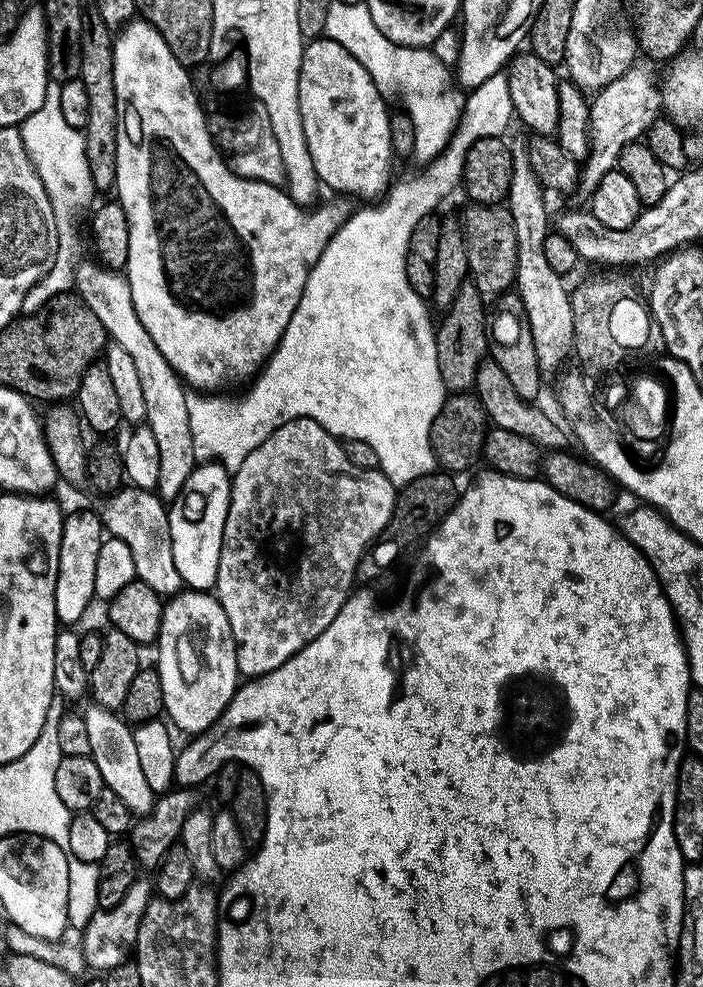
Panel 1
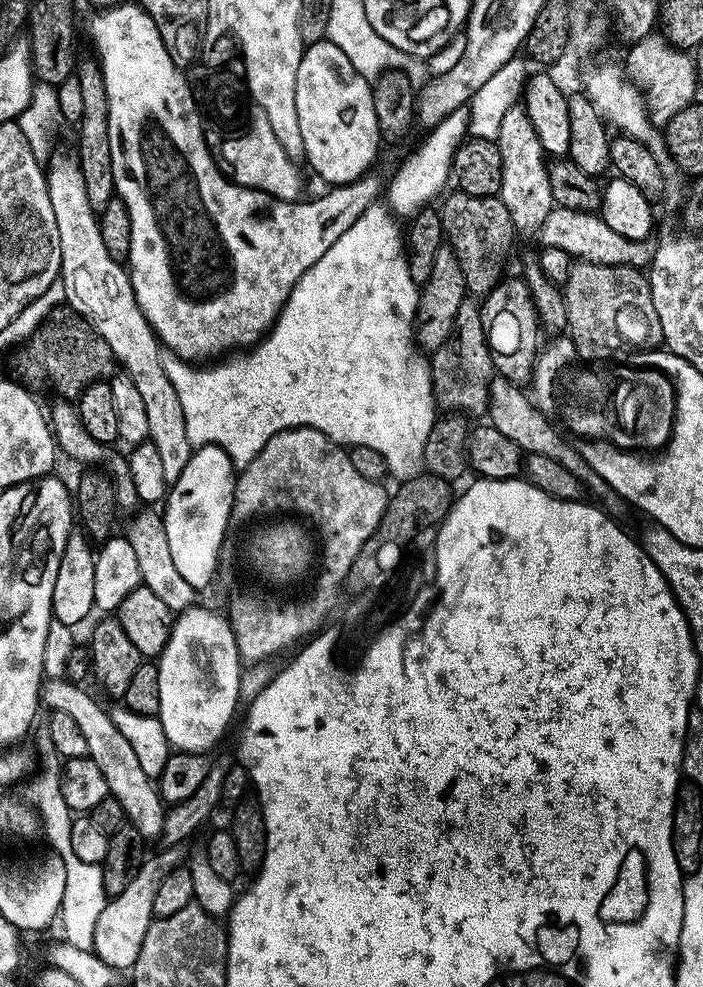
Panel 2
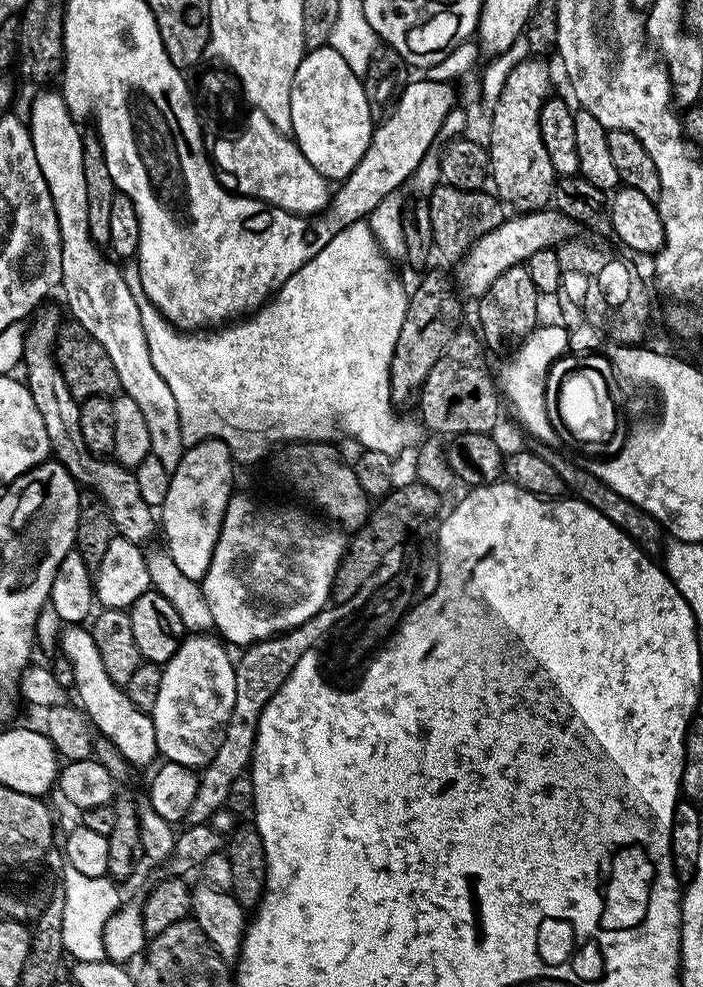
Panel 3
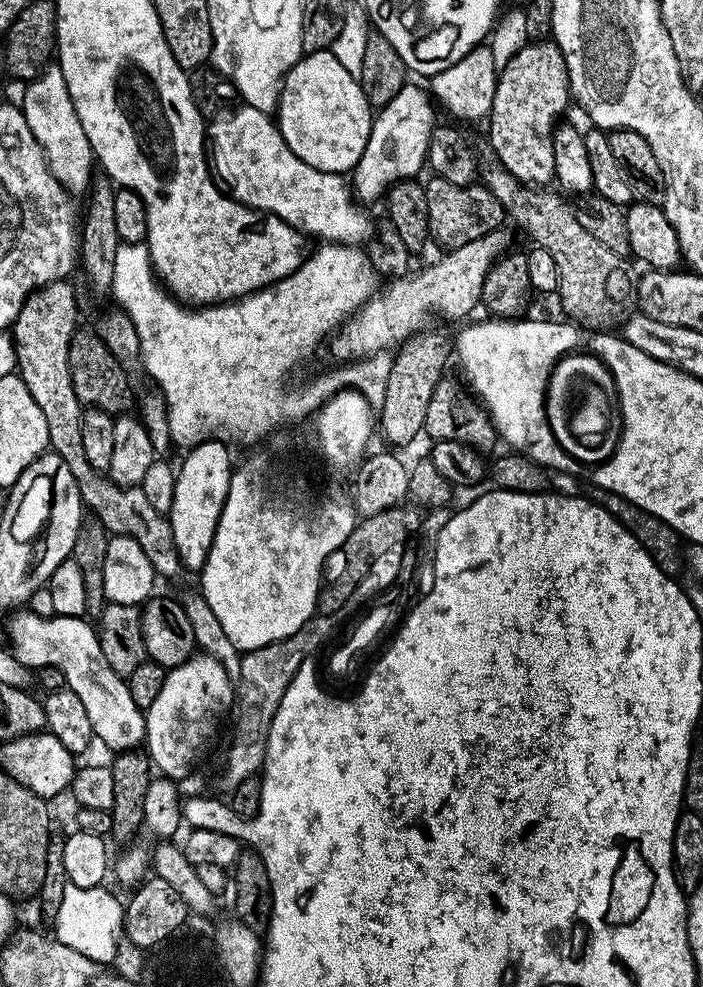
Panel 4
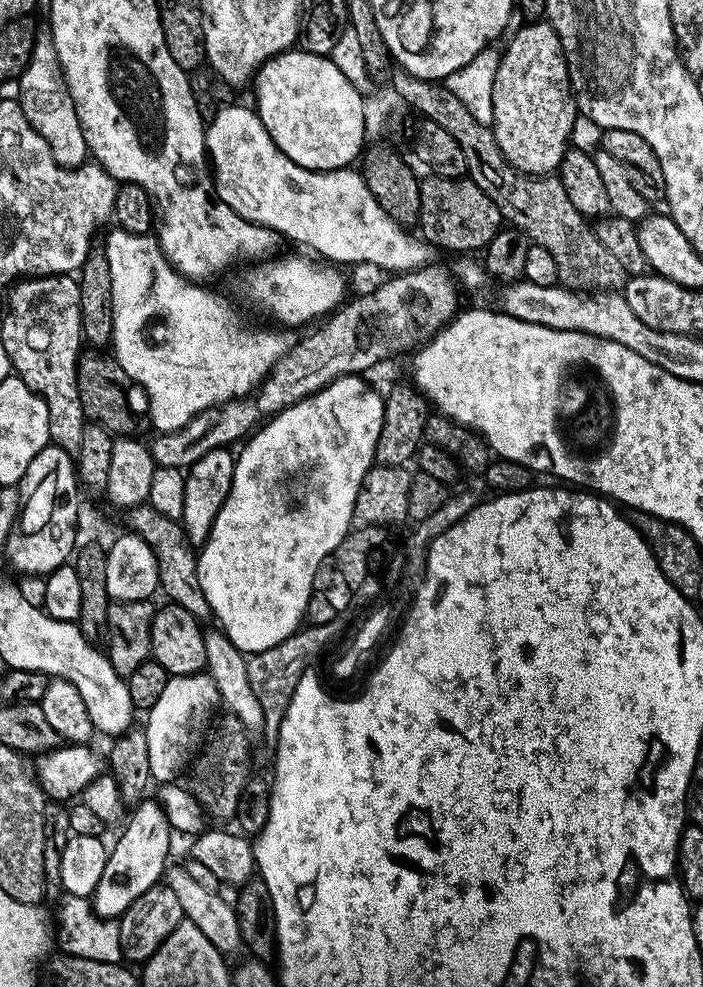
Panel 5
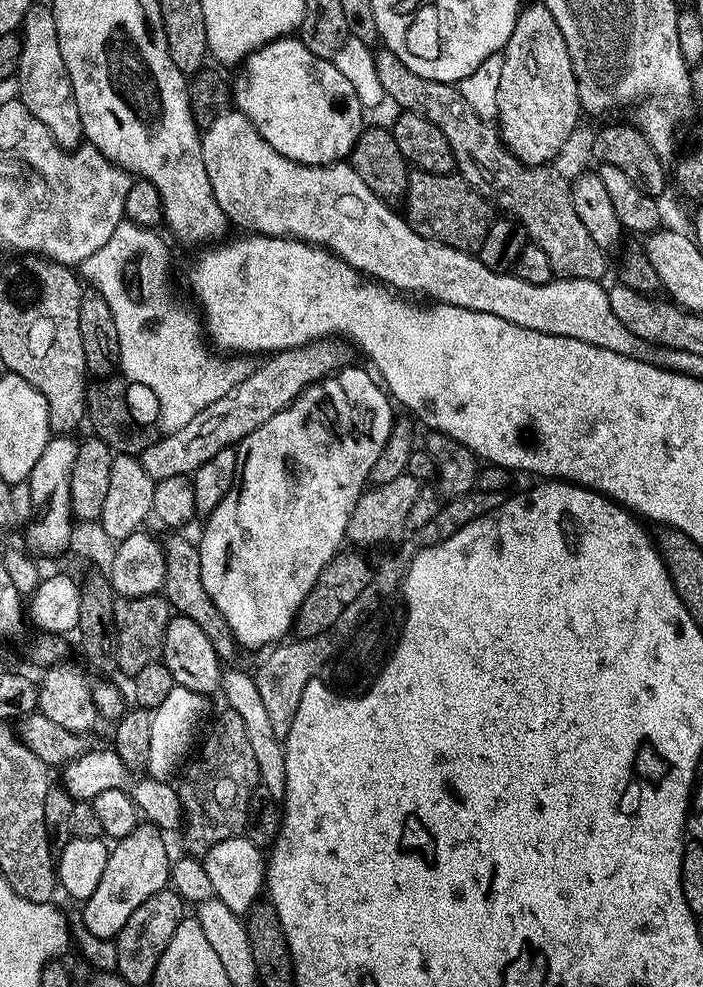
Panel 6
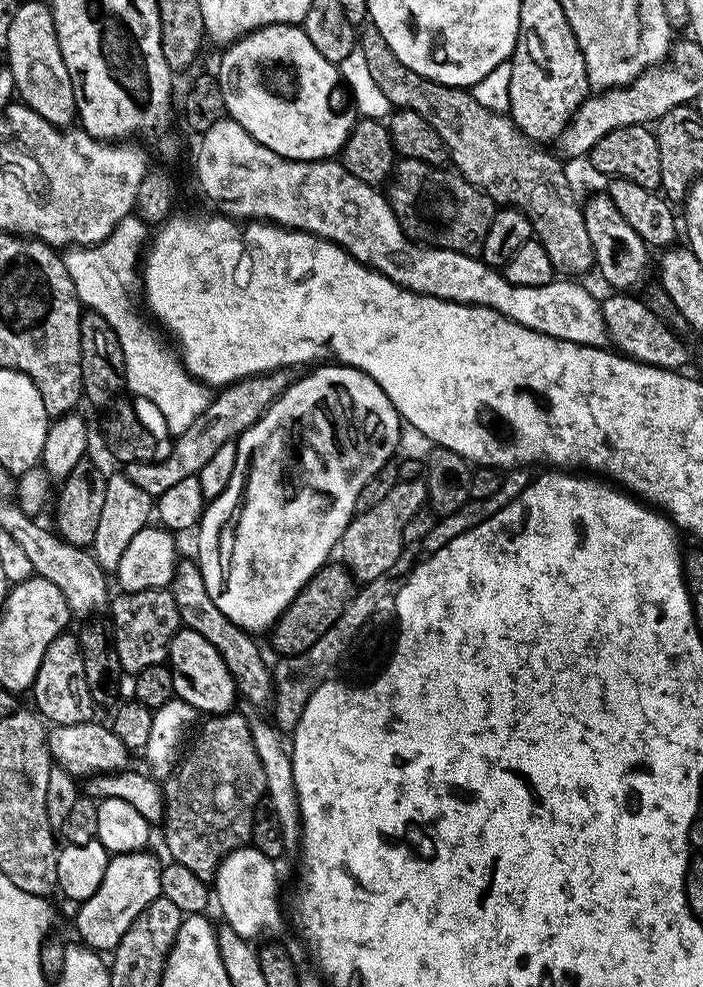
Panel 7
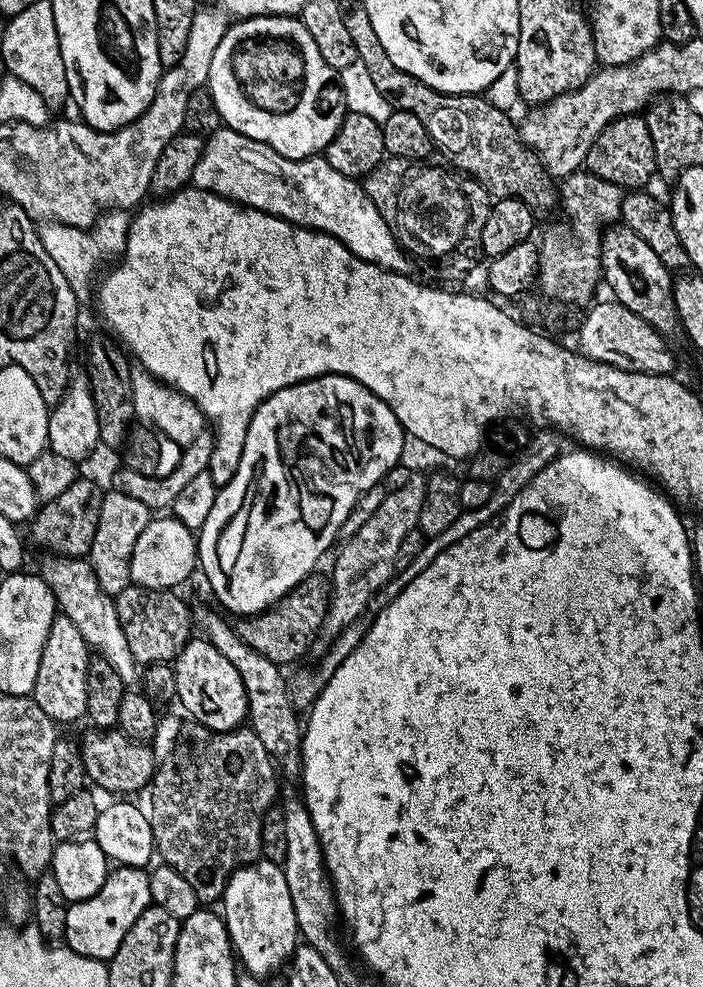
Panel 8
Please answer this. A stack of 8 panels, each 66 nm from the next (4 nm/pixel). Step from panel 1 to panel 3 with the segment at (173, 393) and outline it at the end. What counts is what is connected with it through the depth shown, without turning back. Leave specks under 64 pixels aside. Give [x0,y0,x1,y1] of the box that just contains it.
[26,90,186,474]

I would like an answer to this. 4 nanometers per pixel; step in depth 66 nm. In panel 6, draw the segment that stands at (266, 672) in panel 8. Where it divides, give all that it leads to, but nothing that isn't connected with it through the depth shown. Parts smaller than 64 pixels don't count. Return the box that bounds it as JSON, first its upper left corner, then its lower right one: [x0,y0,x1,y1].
[162,534,238,662]

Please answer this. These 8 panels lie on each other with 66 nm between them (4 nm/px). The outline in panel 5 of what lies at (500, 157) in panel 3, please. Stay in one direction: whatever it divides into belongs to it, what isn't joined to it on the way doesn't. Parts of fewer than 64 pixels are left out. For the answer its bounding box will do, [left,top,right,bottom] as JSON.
[490,22,578,176]

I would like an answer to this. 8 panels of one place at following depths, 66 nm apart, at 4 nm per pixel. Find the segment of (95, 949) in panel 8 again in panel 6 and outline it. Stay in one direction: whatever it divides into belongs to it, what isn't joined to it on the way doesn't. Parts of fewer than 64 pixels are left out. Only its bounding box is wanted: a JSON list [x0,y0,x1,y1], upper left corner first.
[83,822,170,940]

